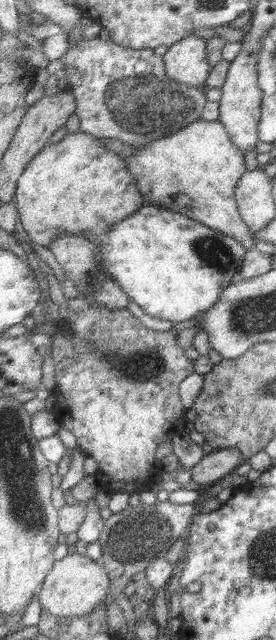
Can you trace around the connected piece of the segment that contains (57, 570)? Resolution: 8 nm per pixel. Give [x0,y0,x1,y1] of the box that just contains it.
[36,548,111,619]

